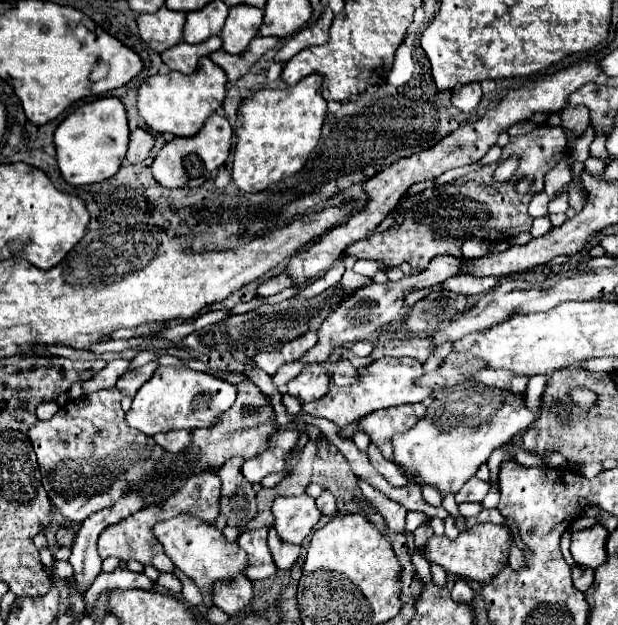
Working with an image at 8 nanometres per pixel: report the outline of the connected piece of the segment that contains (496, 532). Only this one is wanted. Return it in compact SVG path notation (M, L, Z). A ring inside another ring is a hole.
M475 525L465 533L459 533L457 539L447 539L443 537L431 537L427 541L427 549L425 549L425 557L429 559L429 563L437 563L441 565L445 571L453 573L453 575L461 575L479 583L487 583L489 579L495 579L497 573L501 571L501 567L507 565L507 557L509 557L509 549L511 549L511 535L509 529L505 525Z

